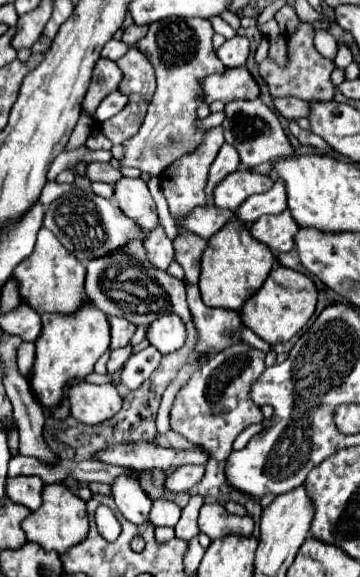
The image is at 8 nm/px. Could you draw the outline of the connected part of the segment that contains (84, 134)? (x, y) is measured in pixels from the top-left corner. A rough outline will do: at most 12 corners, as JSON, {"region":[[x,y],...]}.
{"region":[[82,111],[64,151],[74,151],[90,135],[90,115]]}

